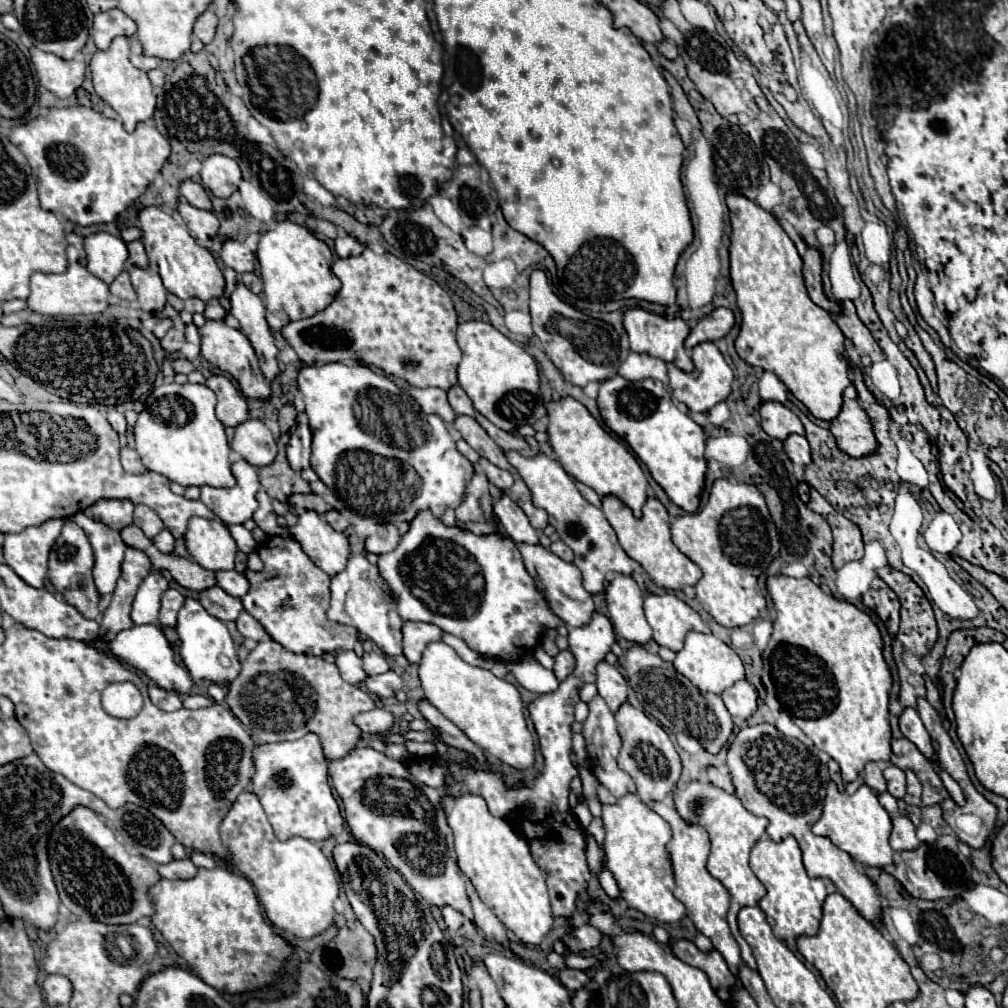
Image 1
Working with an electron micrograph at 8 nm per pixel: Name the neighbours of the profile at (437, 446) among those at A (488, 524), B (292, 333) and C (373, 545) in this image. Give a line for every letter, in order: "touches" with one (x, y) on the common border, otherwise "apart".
A: touches (465, 488)
B: touches (335, 361)
C: touches (388, 522)

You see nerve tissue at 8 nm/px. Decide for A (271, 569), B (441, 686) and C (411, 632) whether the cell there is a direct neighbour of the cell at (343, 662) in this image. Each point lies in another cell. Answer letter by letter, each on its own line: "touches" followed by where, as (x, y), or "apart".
A: touches (344, 650)
B: apart
C: apart

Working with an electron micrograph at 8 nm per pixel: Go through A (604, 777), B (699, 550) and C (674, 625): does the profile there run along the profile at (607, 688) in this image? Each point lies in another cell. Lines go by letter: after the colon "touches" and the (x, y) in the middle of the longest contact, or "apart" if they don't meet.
A: touches (605, 702)
B: apart
C: apart

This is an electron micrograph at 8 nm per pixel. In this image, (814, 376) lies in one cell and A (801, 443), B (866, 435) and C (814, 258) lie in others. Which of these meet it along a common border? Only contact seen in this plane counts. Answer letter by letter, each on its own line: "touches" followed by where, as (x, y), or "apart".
A: apart
B: touches (839, 410)
C: touches (808, 293)

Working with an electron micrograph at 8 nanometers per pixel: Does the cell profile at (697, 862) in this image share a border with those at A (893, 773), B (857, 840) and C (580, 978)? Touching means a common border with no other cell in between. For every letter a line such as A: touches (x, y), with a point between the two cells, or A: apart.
A: apart
B: apart
C: apart

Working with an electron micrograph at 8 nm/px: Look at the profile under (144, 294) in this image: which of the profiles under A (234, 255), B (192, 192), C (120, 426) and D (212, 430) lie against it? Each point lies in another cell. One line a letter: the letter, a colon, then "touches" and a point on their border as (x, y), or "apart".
A: apart
B: apart
C: apart
D: apart

